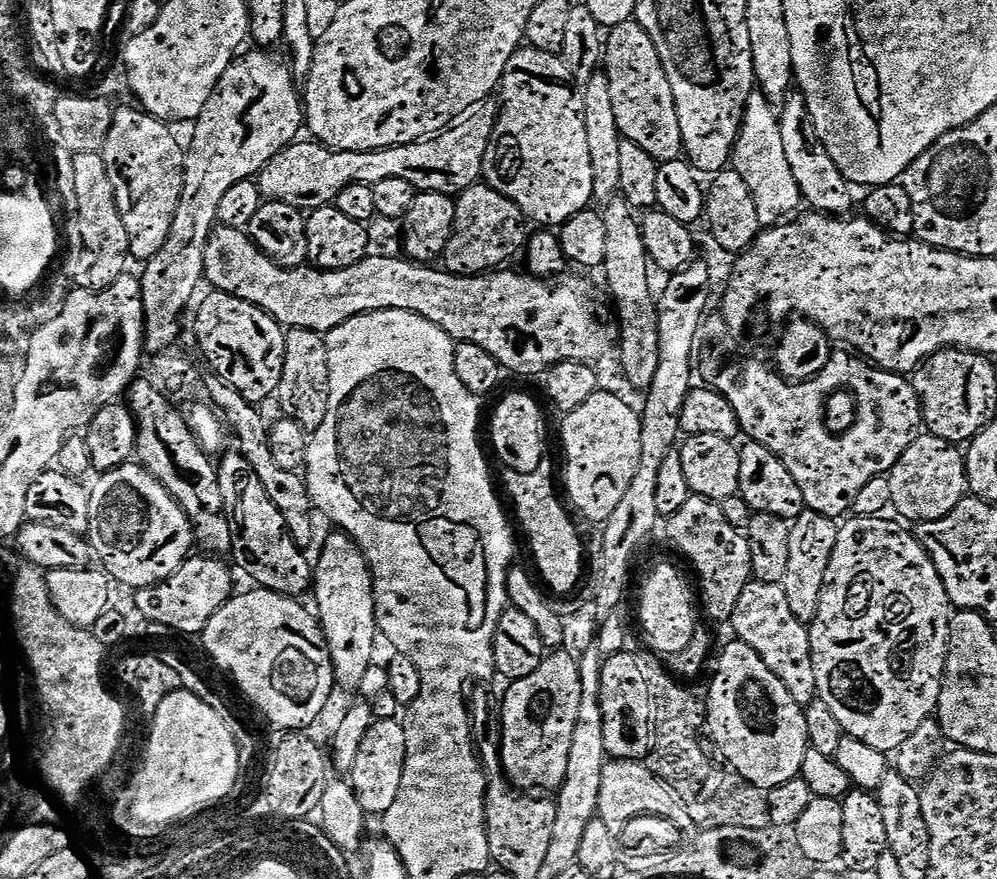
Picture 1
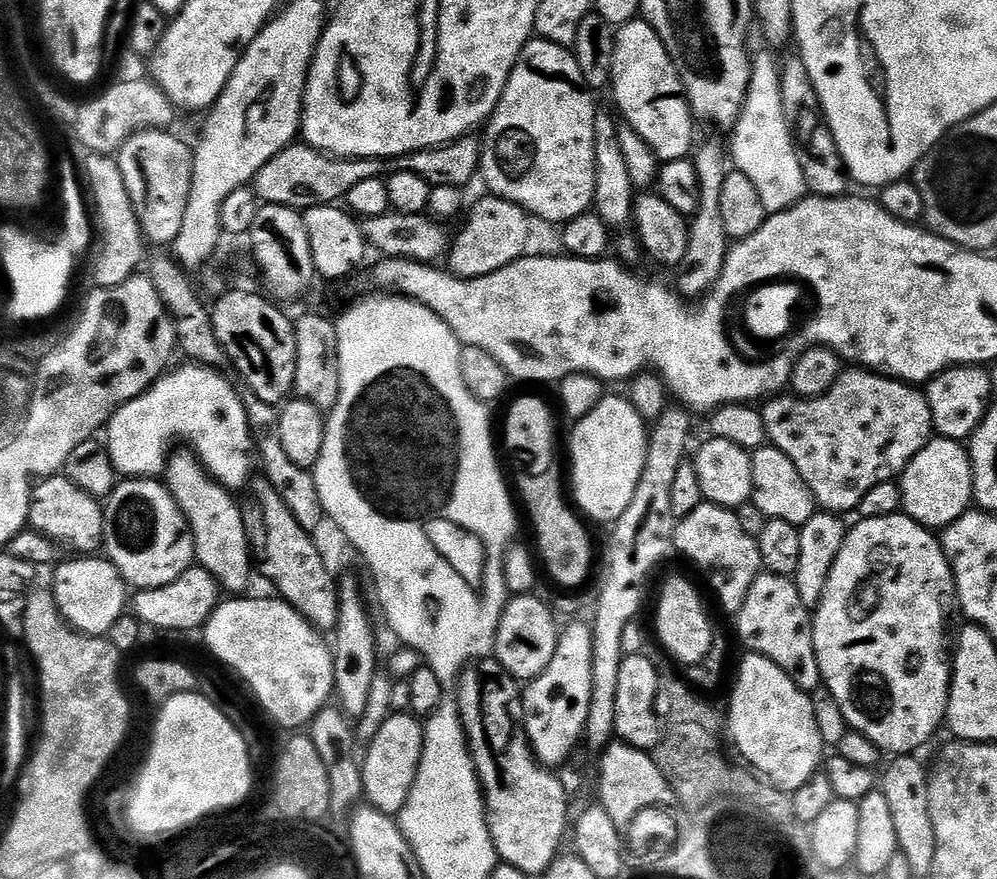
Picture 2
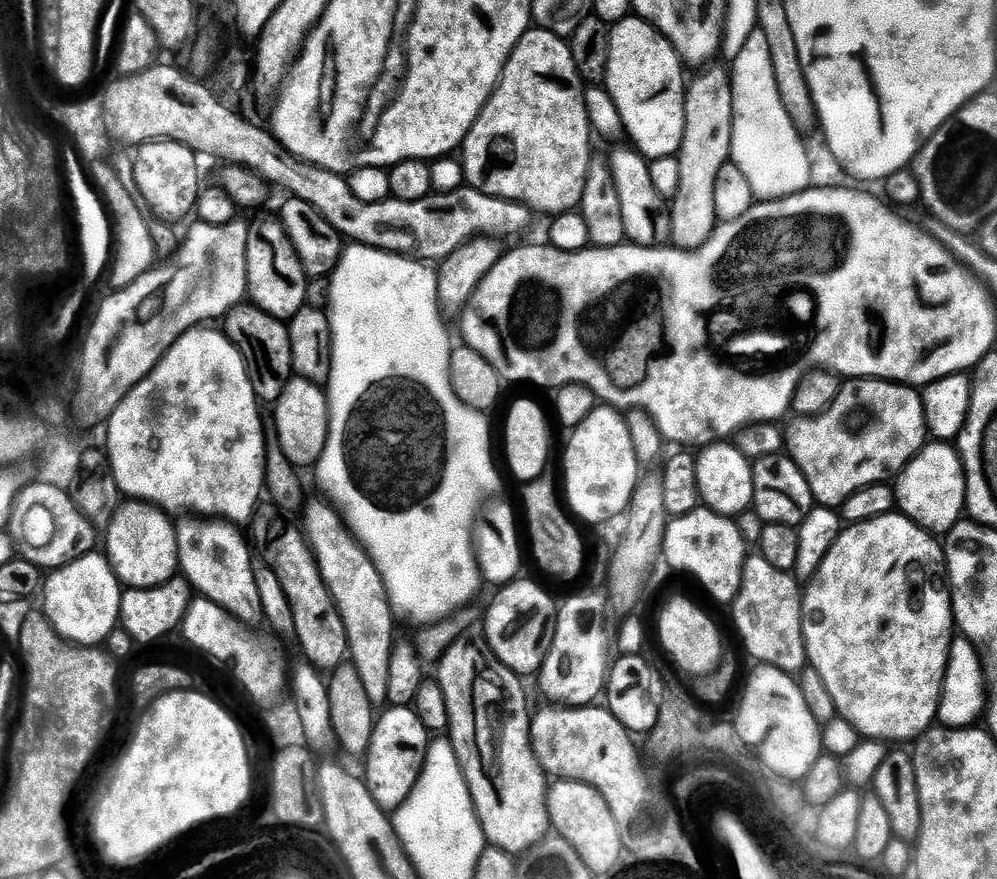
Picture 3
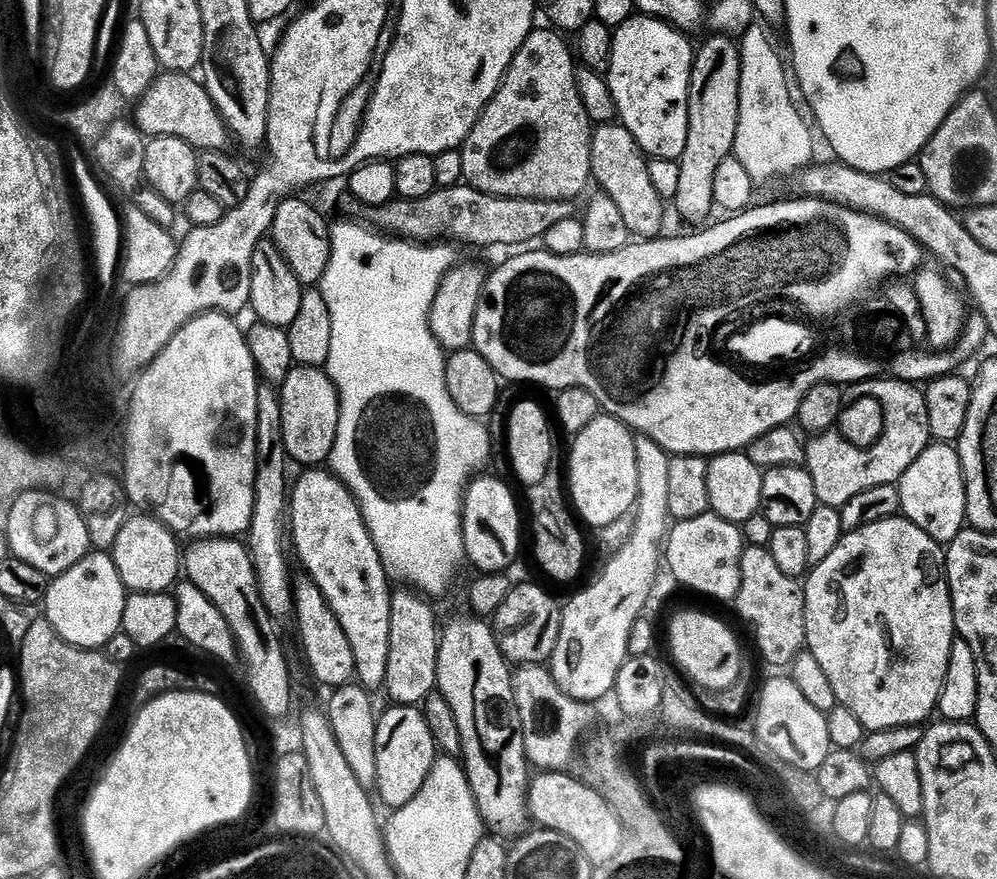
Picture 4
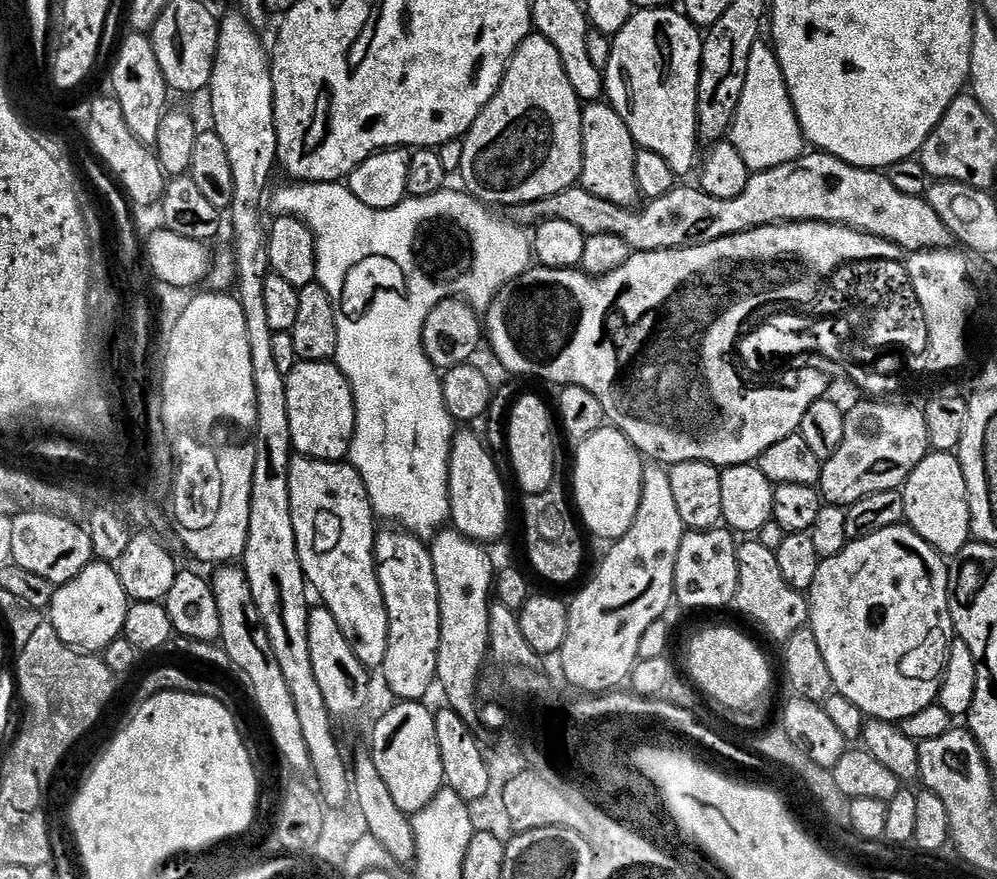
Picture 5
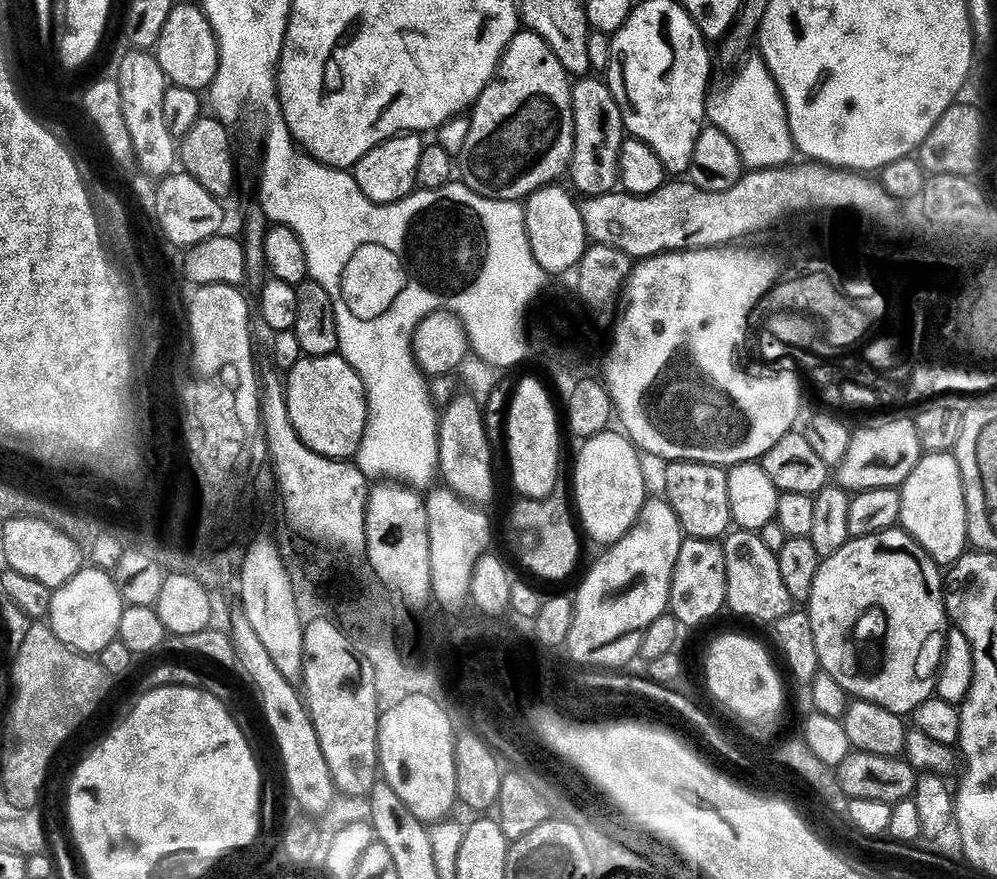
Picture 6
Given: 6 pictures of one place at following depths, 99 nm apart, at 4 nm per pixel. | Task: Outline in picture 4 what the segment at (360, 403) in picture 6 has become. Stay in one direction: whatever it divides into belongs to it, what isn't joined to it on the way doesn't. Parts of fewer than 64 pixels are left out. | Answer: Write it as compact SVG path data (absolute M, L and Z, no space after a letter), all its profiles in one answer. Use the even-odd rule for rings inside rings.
M293 366L278 391L282 402L282 432L286 438L289 461L293 465L304 464L300 466L327 465L338 438L340 395L336 383L324 368Z

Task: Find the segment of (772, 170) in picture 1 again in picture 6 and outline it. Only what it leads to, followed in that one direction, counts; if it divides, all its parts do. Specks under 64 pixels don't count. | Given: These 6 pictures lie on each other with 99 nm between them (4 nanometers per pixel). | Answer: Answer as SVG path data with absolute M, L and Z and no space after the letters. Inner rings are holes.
M759 54L749 55L739 65L736 74L736 81L729 86L728 93L717 100L715 97L707 105L707 123L722 130L726 138L730 138L734 146L738 146L738 154L745 169L783 168L793 163L795 156L792 155L797 155L798 149L788 125L784 95L781 94L776 79L770 74L764 57Z

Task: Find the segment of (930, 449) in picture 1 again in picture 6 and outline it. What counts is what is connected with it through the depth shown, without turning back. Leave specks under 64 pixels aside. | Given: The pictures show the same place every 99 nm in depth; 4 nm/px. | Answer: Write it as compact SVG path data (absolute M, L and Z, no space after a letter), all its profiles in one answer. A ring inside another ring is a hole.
M952 452L921 455L918 466L899 489L902 498L900 524L941 566L951 566L969 551L968 511L962 470Z

